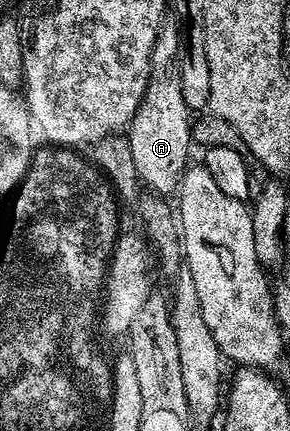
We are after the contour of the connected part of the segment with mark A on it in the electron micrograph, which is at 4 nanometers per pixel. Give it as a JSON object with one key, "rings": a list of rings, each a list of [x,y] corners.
{"rings":[[[163,21],[152,48],[150,79],[128,127],[138,182],[150,192],[173,191],[181,179],[182,171],[188,166],[186,149],[192,146],[192,112],[188,104],[184,104],[184,96],[180,93],[179,57],[180,27],[177,21]]]}

